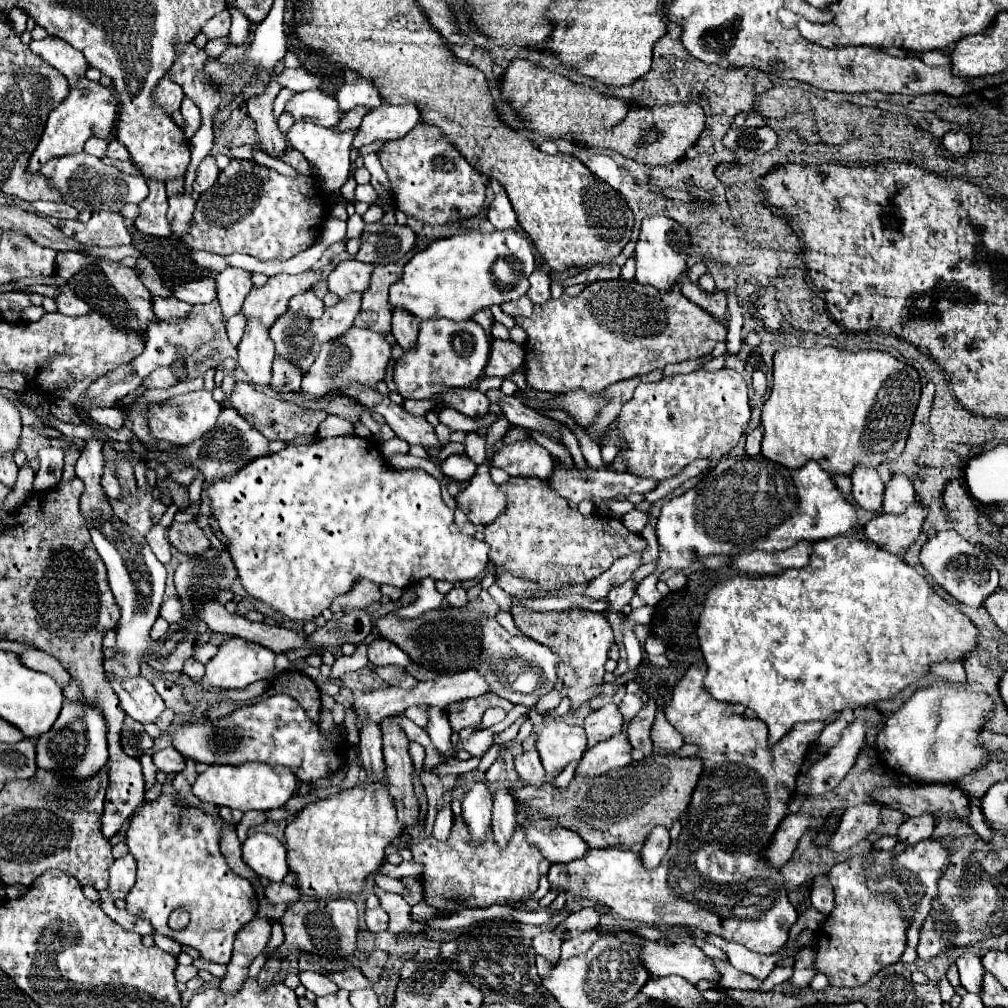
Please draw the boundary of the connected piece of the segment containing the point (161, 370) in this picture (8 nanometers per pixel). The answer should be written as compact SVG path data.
M158 367L156 371L152 371L152 375L148 375L144 379L144 387L146 389L156 389L156 387L170 387L178 383L178 379L174 377L174 373L170 371L170 367Z

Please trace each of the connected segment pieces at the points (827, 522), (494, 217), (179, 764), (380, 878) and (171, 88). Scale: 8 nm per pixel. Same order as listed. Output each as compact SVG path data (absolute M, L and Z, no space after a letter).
M762 455L722 457L696 487L664 503L656 523L656 535L660 543L658 569L680 571L690 567L696 557L704 555L740 555L754 549L782 551L794 547L798 541L820 541L858 529L860 525L854 505L844 499L830 473L826 473L816 461L808 461L800 469L788 469L780 463L768 461Z
M504 191L494 195L494 201L488 209L488 219L494 225L494 229L516 229L518 227L516 213L514 213Z
M172 745L152 753L152 759L154 759L154 765L164 773L180 773L186 767L184 757Z
M375 873L373 878L375 883L386 892L400 893L400 895L402 895L402 893L408 892L399 879L394 879L380 873Z
M164 75L164 79L158 83L156 91L154 91L154 97L156 97L156 103L168 113L172 115L174 111L180 109L180 103L184 99L184 91L180 89L178 83L174 83L170 79L170 75Z

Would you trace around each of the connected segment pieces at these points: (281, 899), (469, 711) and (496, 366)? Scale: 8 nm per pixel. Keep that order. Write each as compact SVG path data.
M270 883L266 887L266 897L270 903L286 903L286 905L292 905L298 897L300 897L300 891L294 887L294 885L286 885L286 883Z
M484 693L484 695L478 695L474 699L462 699L462 701L458 701L458 705L460 705L460 709L448 713L450 725L456 731L481 723L484 711L488 707L502 707L506 711L510 711L514 707L510 701L506 701L494 693Z
M492 339L492 351L488 365L484 373L488 377L506 377L514 371L518 371L524 363L524 347L514 343L514 341L504 341L504 339Z

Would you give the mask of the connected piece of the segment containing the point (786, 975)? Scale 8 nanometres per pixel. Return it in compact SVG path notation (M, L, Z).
M786 965L786 967L776 967L776 969L768 975L768 979L760 983L758 990L761 992L770 991L772 990L772 987L776 987L776 985L780 985L780 983L788 981L788 979L792 977L792 973L794 973L794 969L792 969L792 967L788 967L788 965Z

